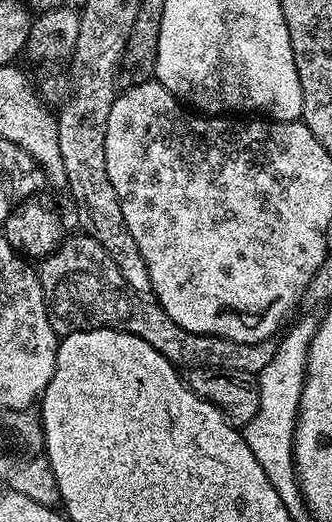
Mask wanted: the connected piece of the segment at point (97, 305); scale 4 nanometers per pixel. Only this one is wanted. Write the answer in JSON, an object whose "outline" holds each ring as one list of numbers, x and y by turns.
{"outline":[[69,234,52,254,44,256,38,263,40,284,48,302,48,316,57,336,89,331,95,327,125,331,134,337,142,337,146,345,154,345,162,357,180,369,246,371,256,377,263,367,270,365,276,353,275,342,235,343,216,335,195,335,182,329,161,309,159,303,132,291,124,283,122,273,118,273,118,265,110,261,110,253,106,253,92,235,79,234]]}

